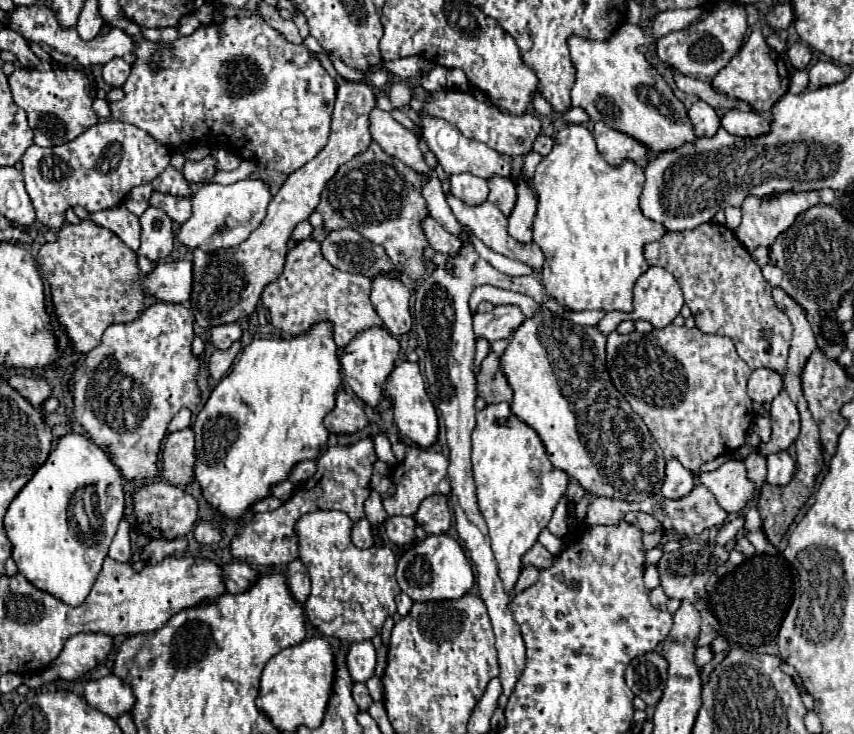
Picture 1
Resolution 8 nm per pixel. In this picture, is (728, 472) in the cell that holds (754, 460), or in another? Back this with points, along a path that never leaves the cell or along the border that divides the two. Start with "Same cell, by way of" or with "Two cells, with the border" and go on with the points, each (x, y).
Two cells, with the border (743, 459), (745, 465), (747, 466), (747, 473), (749, 479), (753, 481), (753, 483), (755, 483), (757, 491)

